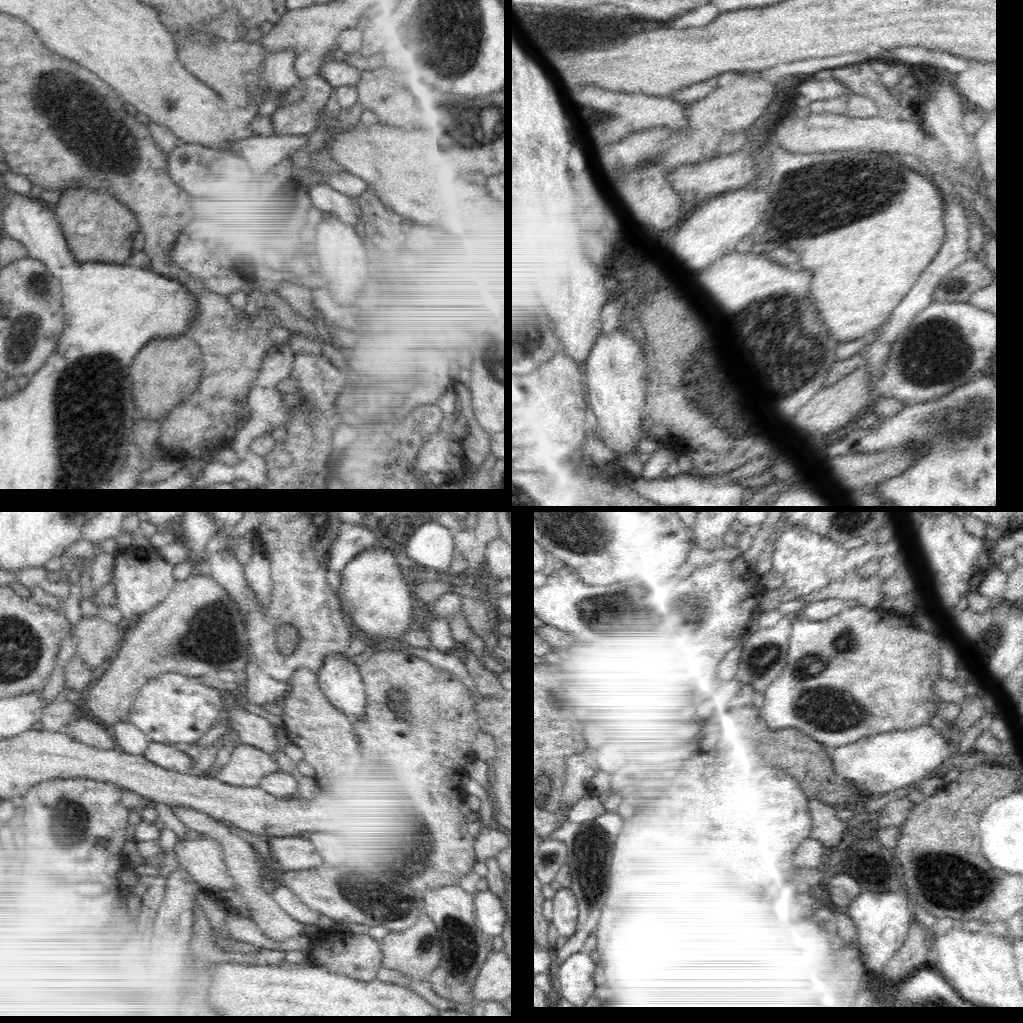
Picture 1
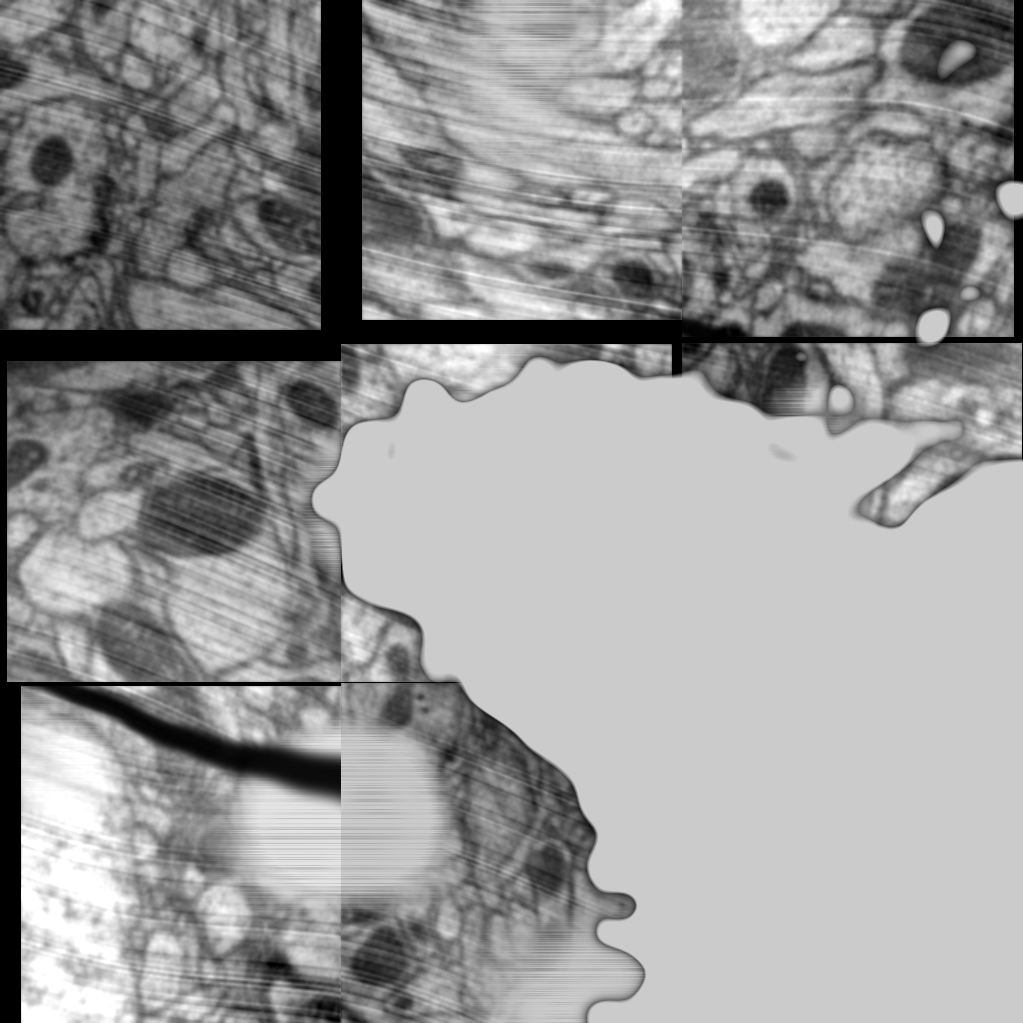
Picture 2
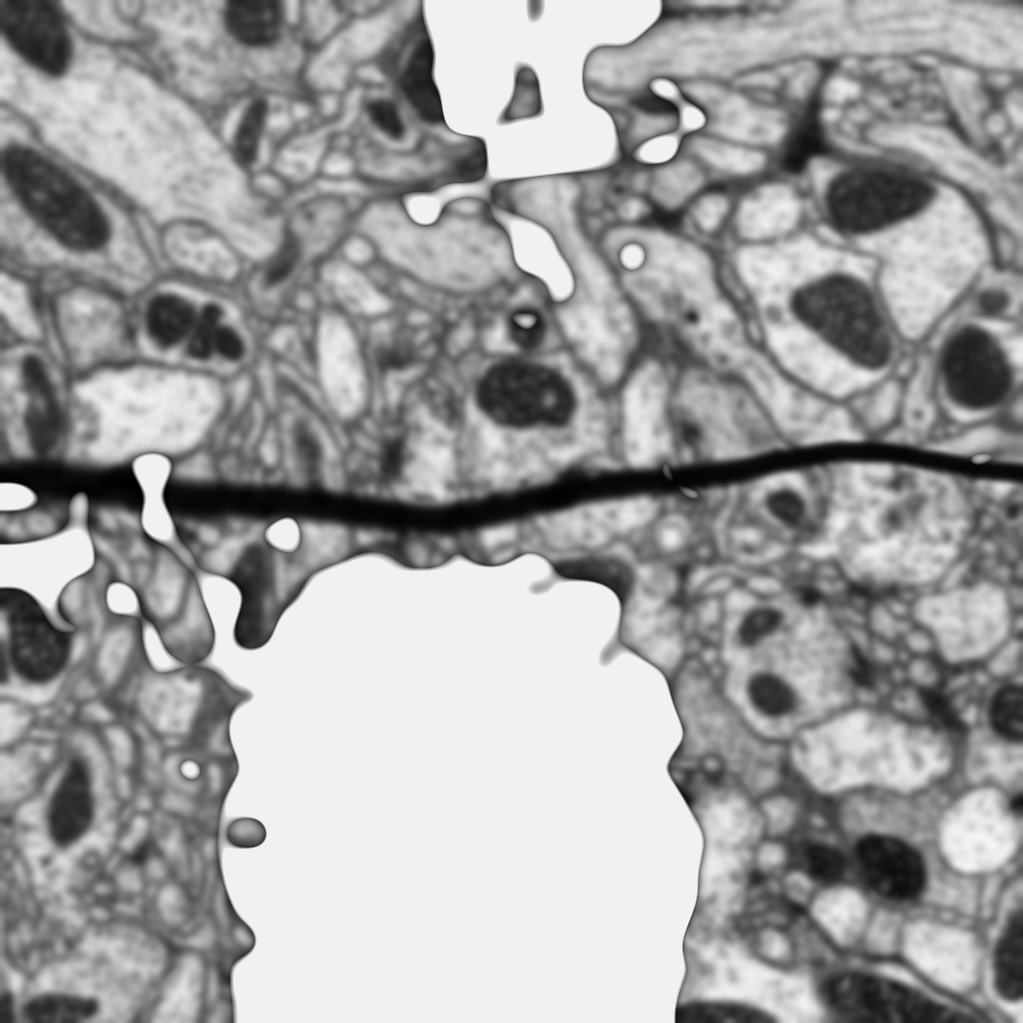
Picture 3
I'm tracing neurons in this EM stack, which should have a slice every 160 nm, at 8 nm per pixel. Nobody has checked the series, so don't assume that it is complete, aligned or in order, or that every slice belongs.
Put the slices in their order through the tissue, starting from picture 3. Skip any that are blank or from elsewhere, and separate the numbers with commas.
3, 1, 2

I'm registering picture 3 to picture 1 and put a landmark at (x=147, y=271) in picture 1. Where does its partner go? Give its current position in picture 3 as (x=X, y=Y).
(x=144, y=357)

